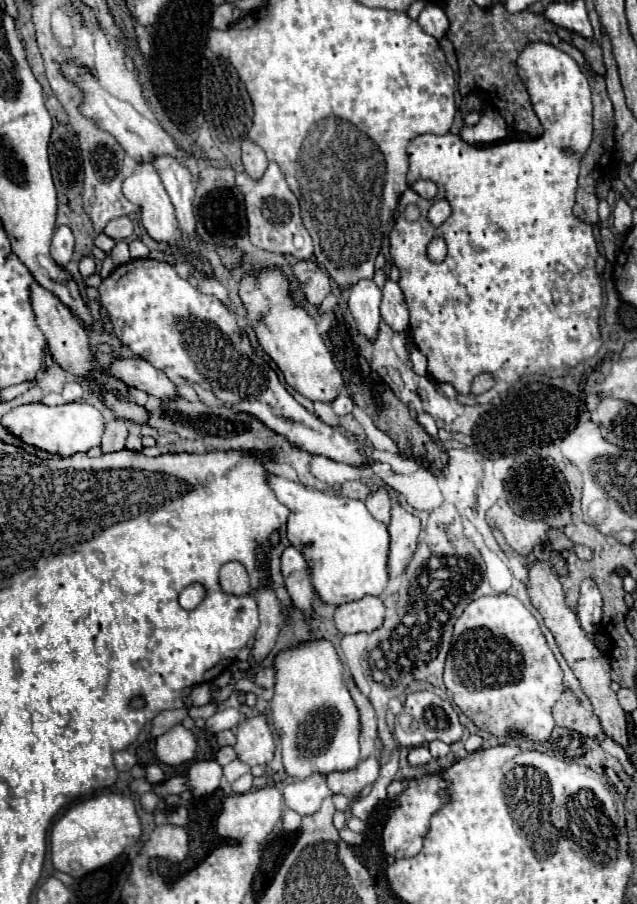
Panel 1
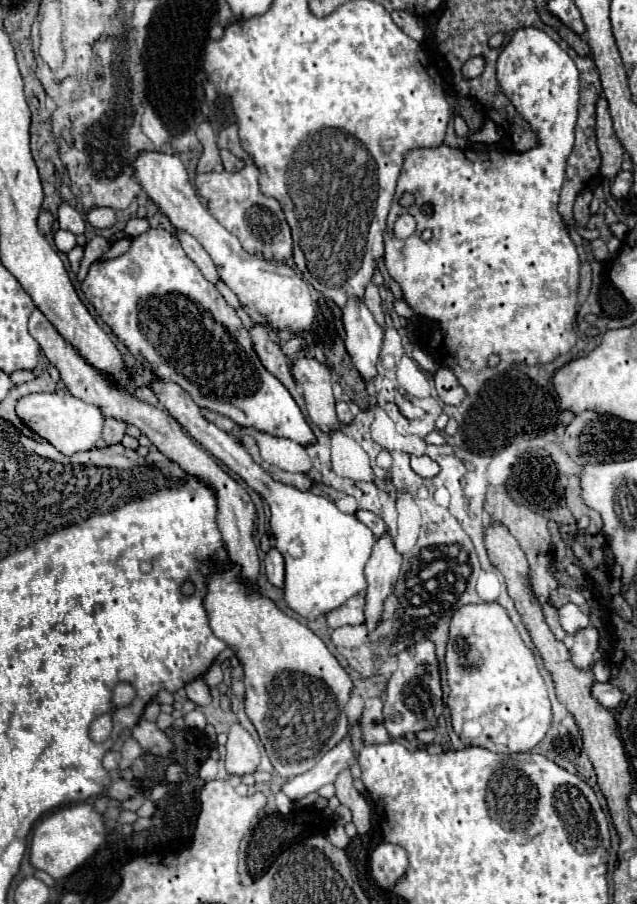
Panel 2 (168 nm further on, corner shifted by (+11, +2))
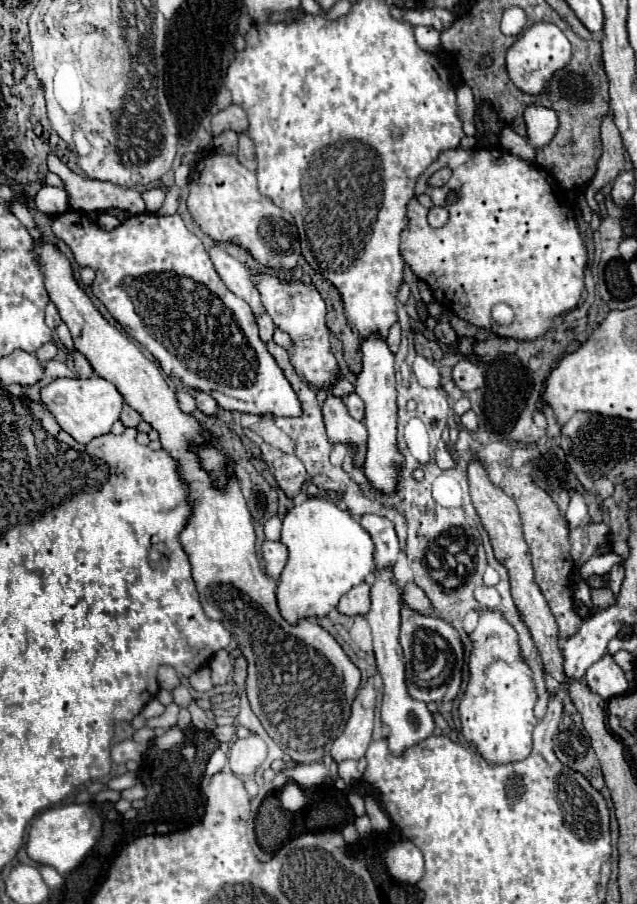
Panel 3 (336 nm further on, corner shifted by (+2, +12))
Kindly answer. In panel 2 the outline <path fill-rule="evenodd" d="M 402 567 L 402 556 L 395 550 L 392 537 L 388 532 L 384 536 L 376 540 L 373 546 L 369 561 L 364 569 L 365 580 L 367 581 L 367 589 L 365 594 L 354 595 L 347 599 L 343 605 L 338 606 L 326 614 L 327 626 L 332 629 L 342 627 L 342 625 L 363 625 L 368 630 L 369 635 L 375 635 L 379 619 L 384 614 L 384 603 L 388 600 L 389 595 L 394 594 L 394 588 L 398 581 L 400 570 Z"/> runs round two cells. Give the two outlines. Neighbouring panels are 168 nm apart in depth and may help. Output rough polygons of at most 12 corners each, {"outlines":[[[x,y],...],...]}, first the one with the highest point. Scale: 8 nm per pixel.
{"outlines":[[[388,532],[364,569],[365,627],[375,635],[402,567]],[[364,596],[326,614],[327,626],[365,623]]]}

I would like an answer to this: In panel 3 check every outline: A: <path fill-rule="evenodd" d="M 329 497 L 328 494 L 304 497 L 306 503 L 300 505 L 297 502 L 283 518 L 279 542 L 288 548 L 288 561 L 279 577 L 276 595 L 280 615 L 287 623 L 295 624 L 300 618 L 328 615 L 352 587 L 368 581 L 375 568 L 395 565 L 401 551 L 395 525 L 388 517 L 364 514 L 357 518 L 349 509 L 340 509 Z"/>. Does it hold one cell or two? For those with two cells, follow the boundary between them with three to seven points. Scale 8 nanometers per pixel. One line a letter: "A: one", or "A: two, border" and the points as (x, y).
A: two, border (359, 518), (359, 523), (371, 536), (374, 544), (373, 558), (375, 567)

